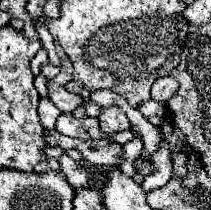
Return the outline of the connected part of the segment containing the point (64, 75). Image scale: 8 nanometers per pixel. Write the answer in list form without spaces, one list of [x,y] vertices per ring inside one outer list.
[[[54,40],[54,45],[57,53],[61,56],[62,68],[60,74],[54,81],[50,79],[50,81],[47,82],[48,91],[50,91],[50,101],[52,101],[60,111],[72,113],[78,105],[82,105],[84,99],[82,99],[80,95],[70,93],[70,91],[66,89],[66,83],[72,79],[73,67],[58,41]]]

